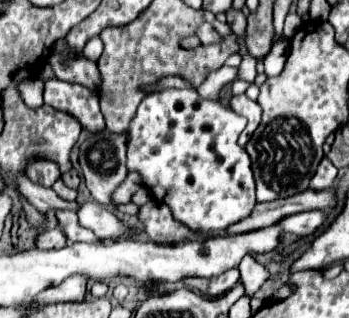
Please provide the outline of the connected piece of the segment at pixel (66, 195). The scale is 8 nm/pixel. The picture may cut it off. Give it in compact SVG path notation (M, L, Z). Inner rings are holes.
M60 179L54 183L54 187L52 187L62 199L68 199L68 201L74 201L76 197L78 197L78 191L76 189L70 189L70 187L66 187Z

